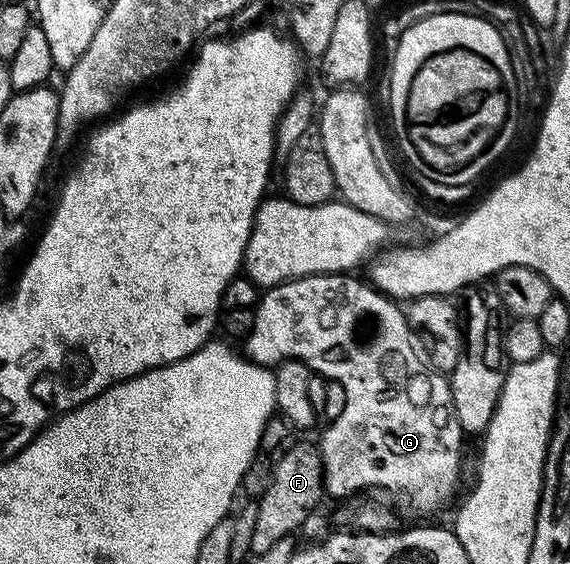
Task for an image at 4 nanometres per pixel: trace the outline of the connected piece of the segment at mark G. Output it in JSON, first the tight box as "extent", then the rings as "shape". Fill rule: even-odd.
{"extent":[243,274,466,512],"shape":[[[317,274],[315,276],[297,276],[295,280],[285,280],[282,284],[276,284],[267,289],[259,297],[254,309],[256,317],[252,323],[252,329],[243,337],[243,351],[247,359],[254,364],[265,366],[279,366],[286,360],[300,360],[313,373],[319,374],[325,380],[337,380],[346,390],[346,406],[342,406],[342,414],[338,422],[329,423],[324,437],[318,440],[320,457],[324,463],[324,490],[329,497],[344,496],[340,498],[352,498],[357,494],[364,494],[367,488],[385,488],[388,492],[401,492],[404,496],[410,496],[418,509],[430,512],[438,507],[448,495],[456,488],[456,482],[460,474],[460,451],[464,448],[466,433],[460,427],[456,407],[452,401],[452,386],[447,379],[437,378],[430,369],[420,360],[416,353],[414,333],[409,325],[405,309],[390,296],[385,296],[378,288],[373,288],[371,283],[363,279],[355,280],[352,274]]]}

